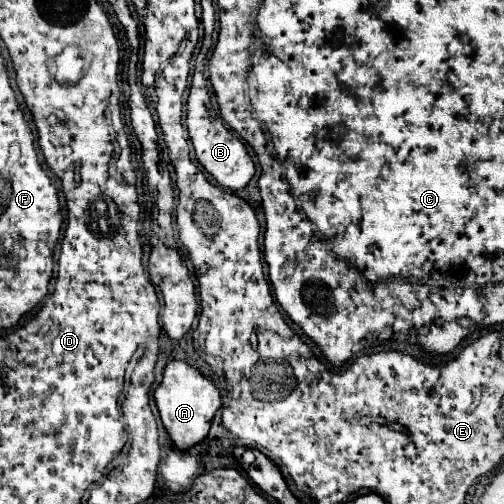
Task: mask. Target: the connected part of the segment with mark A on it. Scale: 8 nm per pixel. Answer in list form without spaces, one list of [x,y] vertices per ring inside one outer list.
[[[178,360],[166,364],[164,380],[156,388],[154,398],[156,398],[156,406],[160,410],[162,424],[178,450],[188,450],[206,438],[206,434],[210,430],[210,422],[222,404],[222,398],[220,398],[220,392],[216,390],[216,386],[208,378],[204,378],[198,370],[194,370],[186,362],[178,362]]]

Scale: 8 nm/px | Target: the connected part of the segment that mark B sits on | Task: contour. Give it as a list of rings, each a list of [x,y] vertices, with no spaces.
[[[200,2],[202,4],[202,24],[204,24],[204,40],[202,40],[202,48],[196,58],[194,76],[192,76],[192,84],[190,84],[190,96],[188,96],[188,114],[186,114],[186,128],[188,128],[188,136],[194,144],[194,154],[196,160],[206,168],[206,172],[210,172],[214,176],[214,180],[230,190],[242,190],[254,176],[254,162],[246,152],[246,146],[226,128],[226,124],[222,122],[222,118],[218,116],[218,108],[214,106],[212,98],[210,98],[210,90],[208,90],[208,82],[206,82],[206,61],[208,53],[212,48],[212,30],[214,30],[214,8],[212,2]]]

